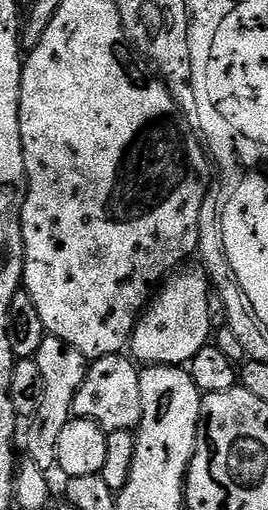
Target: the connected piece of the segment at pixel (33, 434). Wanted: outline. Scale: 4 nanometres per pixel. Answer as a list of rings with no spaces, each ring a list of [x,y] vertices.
[[[46,334],[43,345],[39,345],[35,358],[39,365],[39,373],[43,373],[43,405],[28,424],[27,458],[35,461],[39,469],[49,473],[57,467],[59,433],[63,430],[63,425],[67,425],[67,421],[74,418],[75,393],[79,393],[79,385],[83,385],[85,380],[87,360],[83,353],[79,353],[79,349],[75,349],[75,345],[67,345],[67,341],[50,334]]]

